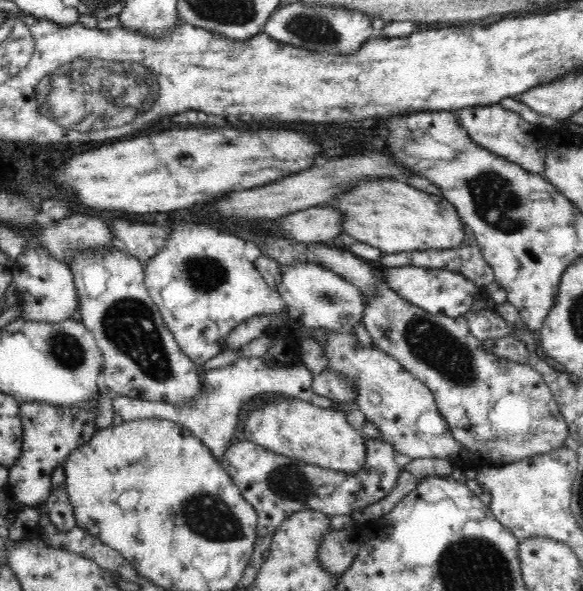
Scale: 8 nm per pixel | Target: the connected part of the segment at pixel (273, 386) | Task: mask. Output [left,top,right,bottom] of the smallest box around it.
[112,357,335,462]

